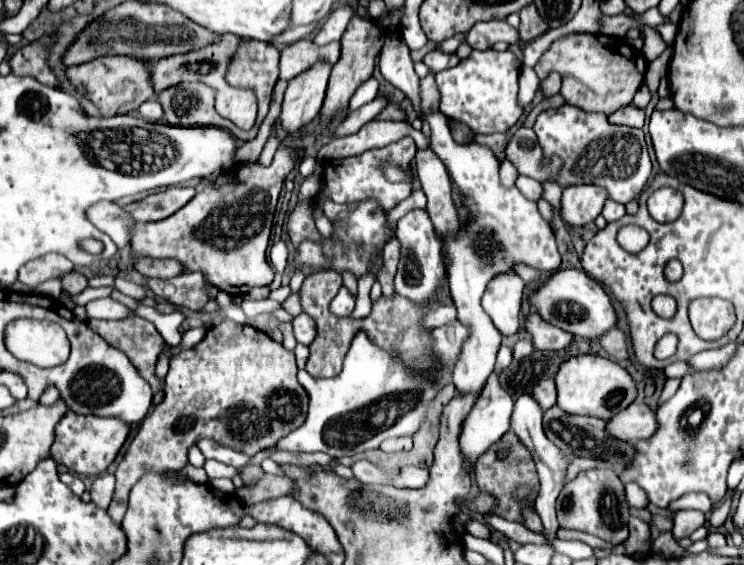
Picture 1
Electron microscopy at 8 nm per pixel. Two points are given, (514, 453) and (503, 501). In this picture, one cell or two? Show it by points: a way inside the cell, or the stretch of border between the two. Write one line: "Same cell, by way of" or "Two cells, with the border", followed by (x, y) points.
Same cell, by way of (510, 477)

